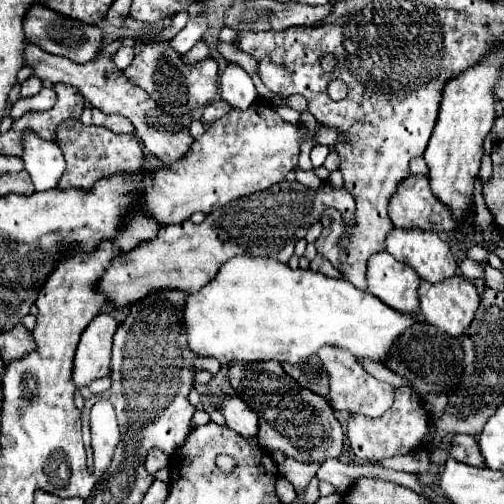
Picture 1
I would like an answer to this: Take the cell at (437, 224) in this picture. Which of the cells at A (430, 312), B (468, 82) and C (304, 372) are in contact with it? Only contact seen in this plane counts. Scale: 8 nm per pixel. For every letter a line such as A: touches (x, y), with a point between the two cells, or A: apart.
A: apart
B: touches (440, 200)
C: apart

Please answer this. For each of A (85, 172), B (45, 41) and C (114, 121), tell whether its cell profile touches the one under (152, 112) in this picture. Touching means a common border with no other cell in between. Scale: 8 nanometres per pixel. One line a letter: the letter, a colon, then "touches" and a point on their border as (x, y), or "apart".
A: touches (137, 137)
B: touches (65, 56)
C: touches (116, 114)

